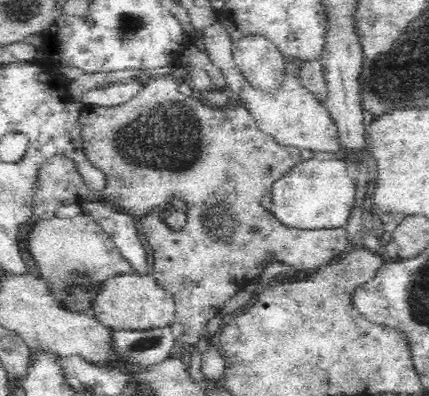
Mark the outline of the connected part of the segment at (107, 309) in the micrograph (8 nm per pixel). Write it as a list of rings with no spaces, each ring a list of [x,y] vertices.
[[[137,273],[126,274],[105,281],[101,294],[97,295],[97,300],[93,305],[93,311],[91,311],[91,314],[97,320],[101,321],[101,323],[115,331],[148,331],[149,329],[165,329],[165,327],[171,327],[174,323],[176,317],[175,301],[176,300],[169,291],[162,289],[157,284],[153,273],[143,276],[138,275]]]

